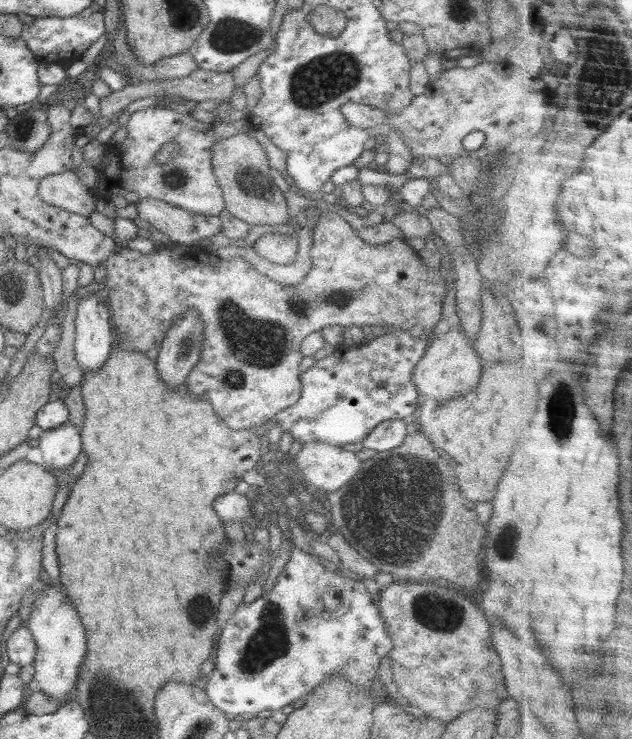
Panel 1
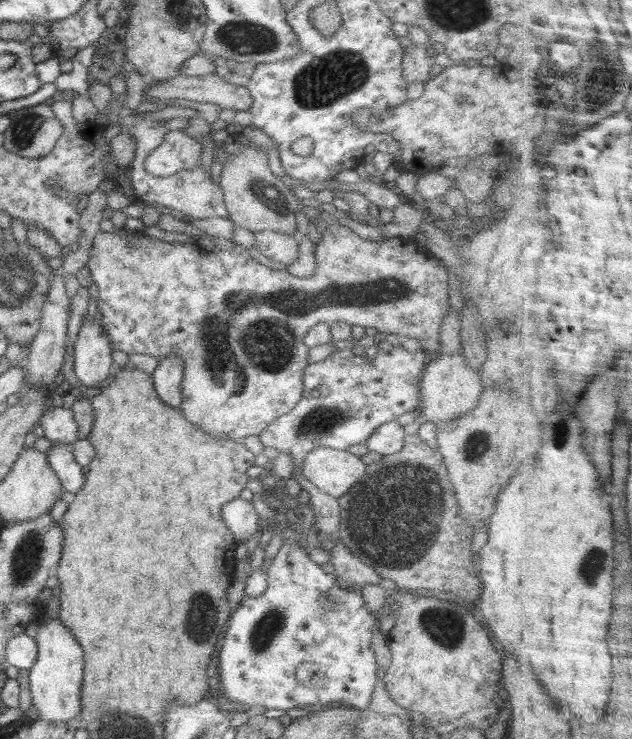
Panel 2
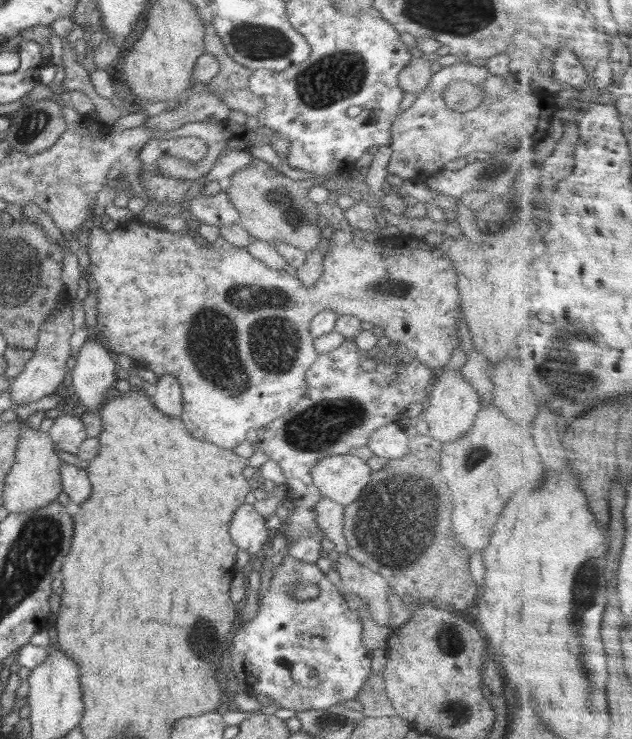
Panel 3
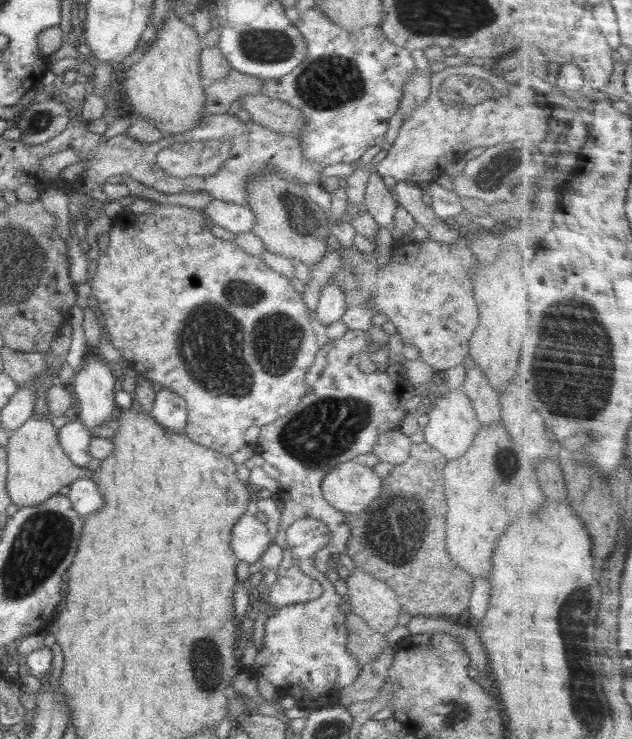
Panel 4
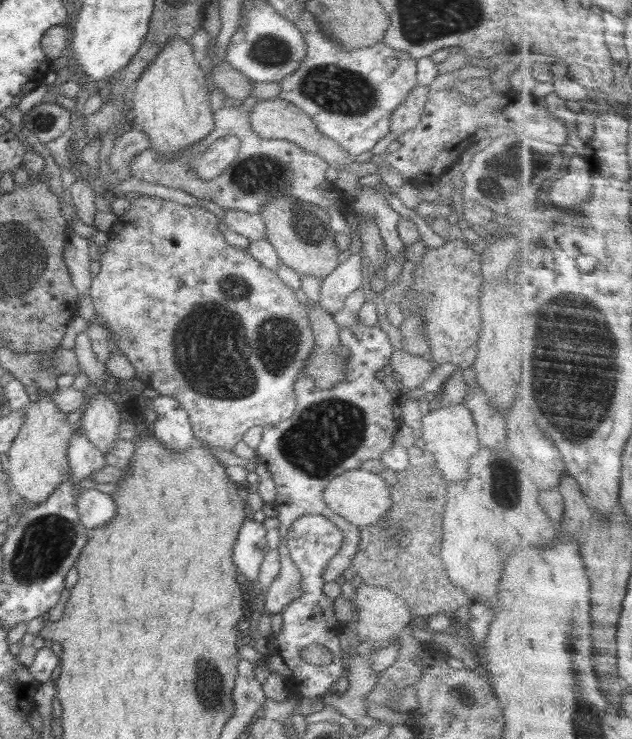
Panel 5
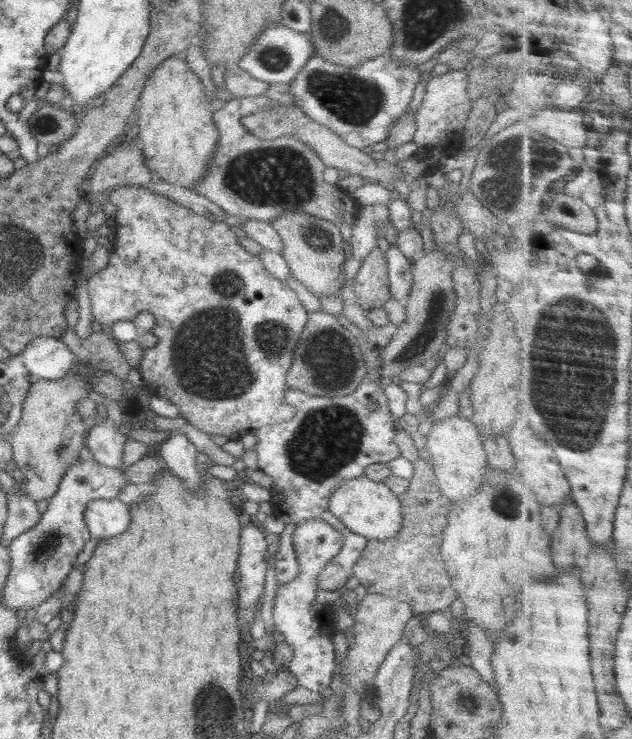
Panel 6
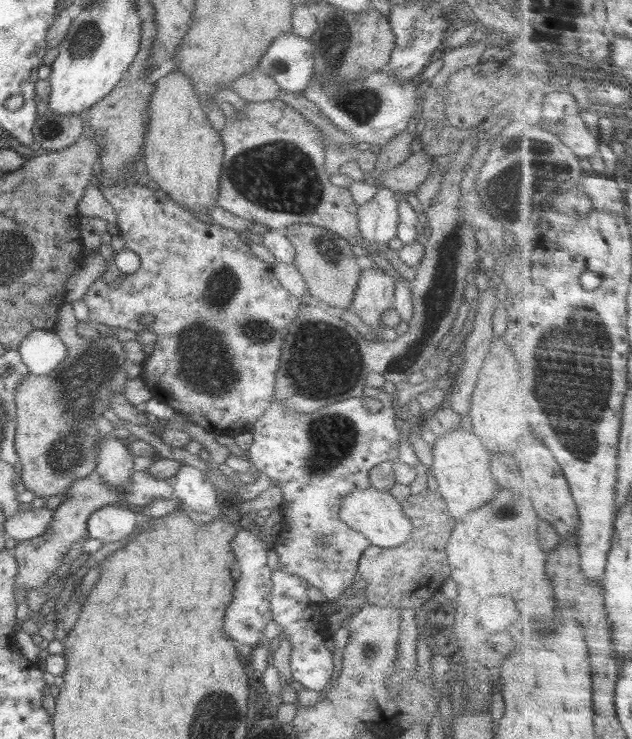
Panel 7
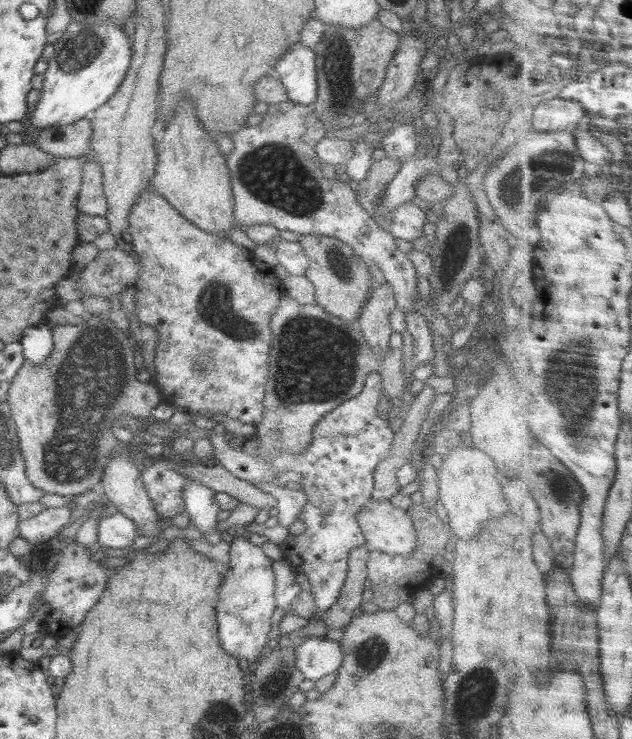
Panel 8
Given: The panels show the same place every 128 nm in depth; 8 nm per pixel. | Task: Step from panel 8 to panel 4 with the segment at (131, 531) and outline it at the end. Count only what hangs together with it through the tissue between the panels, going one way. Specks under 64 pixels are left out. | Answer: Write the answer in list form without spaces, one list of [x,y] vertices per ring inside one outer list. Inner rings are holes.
[[[76,478],[72,484],[69,484],[66,496],[72,503],[73,509],[83,518],[98,512],[106,504],[96,481],[89,478]]]

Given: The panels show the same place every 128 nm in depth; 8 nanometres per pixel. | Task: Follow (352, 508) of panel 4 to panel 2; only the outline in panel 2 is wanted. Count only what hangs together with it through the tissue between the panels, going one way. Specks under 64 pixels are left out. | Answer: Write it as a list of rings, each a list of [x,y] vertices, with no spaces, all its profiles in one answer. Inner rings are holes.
[[[330,447],[306,454],[301,469],[312,484],[335,499],[346,494],[366,474],[366,464],[359,456]]]

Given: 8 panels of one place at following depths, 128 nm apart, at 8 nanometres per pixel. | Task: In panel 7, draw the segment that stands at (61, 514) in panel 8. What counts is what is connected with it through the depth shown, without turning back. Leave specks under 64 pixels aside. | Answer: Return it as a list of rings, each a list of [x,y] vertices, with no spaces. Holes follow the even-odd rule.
[[[38,507],[32,510],[18,510],[12,518],[4,522],[6,537],[17,541],[38,538],[46,533],[54,520],[54,509]]]

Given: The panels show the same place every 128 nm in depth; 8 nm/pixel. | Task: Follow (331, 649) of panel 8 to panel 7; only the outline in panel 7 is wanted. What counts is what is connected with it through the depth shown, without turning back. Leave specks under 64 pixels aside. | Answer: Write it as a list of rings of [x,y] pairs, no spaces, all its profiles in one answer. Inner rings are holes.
[[[279,568],[272,572],[272,582],[272,621],[279,624],[282,636],[290,641],[292,678],[301,682],[306,689],[322,691],[327,688],[328,680],[334,672],[334,658],[333,652],[324,646],[324,636],[320,632],[323,615],[321,605],[310,601],[307,594],[308,582],[294,574],[286,574]]]

